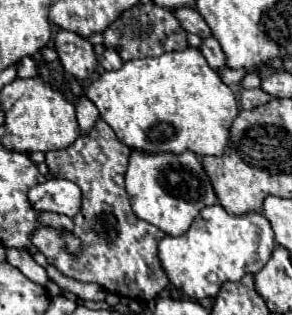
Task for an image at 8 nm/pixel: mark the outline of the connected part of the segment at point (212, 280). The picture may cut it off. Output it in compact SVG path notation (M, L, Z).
M220 204L202 208L192 226L182 236L166 236L160 246L160 262L170 282L188 298L214 298L224 282L236 282L248 272L258 272L274 252L274 232L266 216L250 212L244 216L228 214Z

